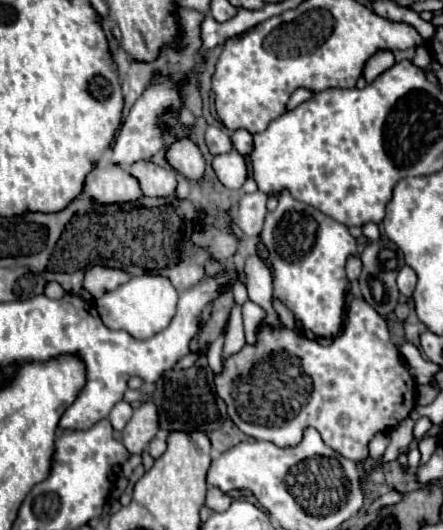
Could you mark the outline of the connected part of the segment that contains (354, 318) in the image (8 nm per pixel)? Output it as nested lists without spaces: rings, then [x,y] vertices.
[[[363,298],[351,300],[345,328],[329,346],[321,346],[317,340],[309,340],[285,324],[263,324],[255,344],[245,344],[237,354],[223,360],[223,370],[213,380],[219,398],[227,406],[227,416],[245,436],[273,442],[279,448],[291,448],[303,440],[305,428],[315,428],[329,448],[355,462],[369,458],[369,442],[377,432],[389,432],[399,426],[417,404],[415,380],[389,338],[387,322]]]

